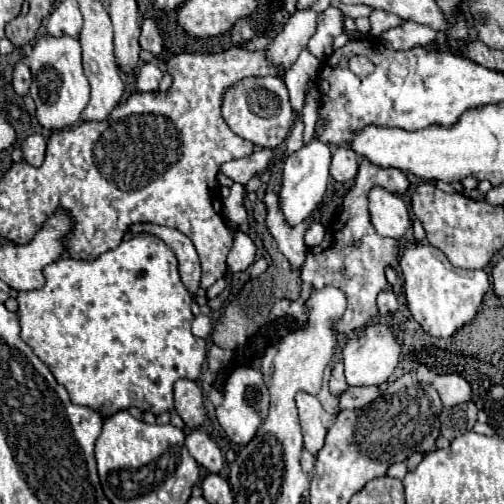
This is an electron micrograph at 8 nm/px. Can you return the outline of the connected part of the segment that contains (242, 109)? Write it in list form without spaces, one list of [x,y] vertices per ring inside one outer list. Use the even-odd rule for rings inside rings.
[[[247,77],[229,87],[221,103],[221,115],[233,133],[265,149],[279,147],[287,139],[295,121],[287,87],[281,77]]]

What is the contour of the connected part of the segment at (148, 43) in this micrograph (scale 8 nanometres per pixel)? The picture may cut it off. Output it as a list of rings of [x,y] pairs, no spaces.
[[[143,19],[143,27],[141,27],[141,37],[139,37],[139,45],[141,49],[147,49],[151,51],[153,55],[161,53],[163,51],[163,39],[159,35],[159,29],[157,29],[159,21],[157,19]]]

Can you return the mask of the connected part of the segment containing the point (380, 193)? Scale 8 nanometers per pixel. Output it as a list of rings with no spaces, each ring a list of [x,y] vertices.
[[[381,187],[371,189],[369,193],[369,211],[375,231],[381,237],[401,239],[411,227],[409,209],[399,195],[393,195]]]

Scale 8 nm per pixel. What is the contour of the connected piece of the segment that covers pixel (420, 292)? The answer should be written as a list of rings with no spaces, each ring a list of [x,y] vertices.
[[[429,243],[407,245],[401,255],[401,271],[411,317],[431,337],[453,337],[465,323],[469,323],[477,315],[483,295],[489,289],[489,277],[483,269],[459,269],[449,263],[443,251]]]

